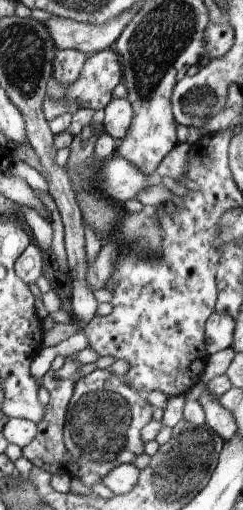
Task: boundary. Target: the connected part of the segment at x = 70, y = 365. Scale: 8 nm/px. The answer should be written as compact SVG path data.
M76 353L71 356L65 357L65 363L59 369L54 371L49 369L49 372L45 373L45 376L40 380L43 387L49 392L49 402L45 406L45 416L43 420L36 425L36 435L31 441L31 444L22 448L21 454L24 458L27 458L34 466L47 470L50 474L67 474L71 477L79 475L80 466L77 464L77 456L73 456L67 446L65 446L65 440L63 440L63 430L65 430L65 413L69 406L69 401L73 396L73 390L75 390L75 384L79 382L80 369L83 367L76 357Z

